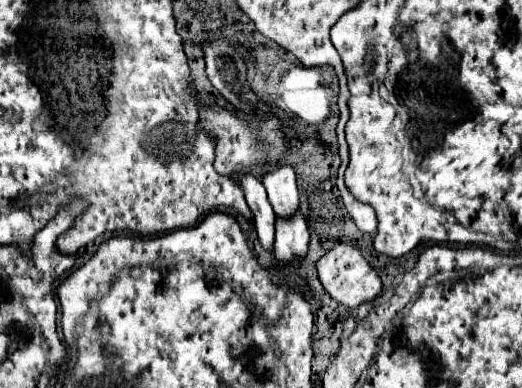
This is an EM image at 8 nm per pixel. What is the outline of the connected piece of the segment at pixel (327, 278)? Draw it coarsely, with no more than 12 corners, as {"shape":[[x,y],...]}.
{"shape":[[357,247],[317,261],[325,291],[343,307],[373,301],[381,279]]}

